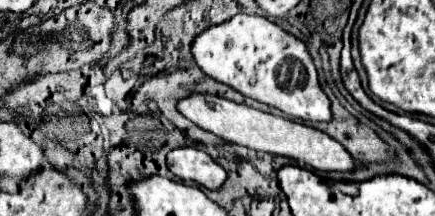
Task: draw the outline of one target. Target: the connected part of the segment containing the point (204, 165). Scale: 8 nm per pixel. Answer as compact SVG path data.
M180 147L168 153L168 169L184 181L196 181L208 189L220 189L226 181L226 171L204 151Z

